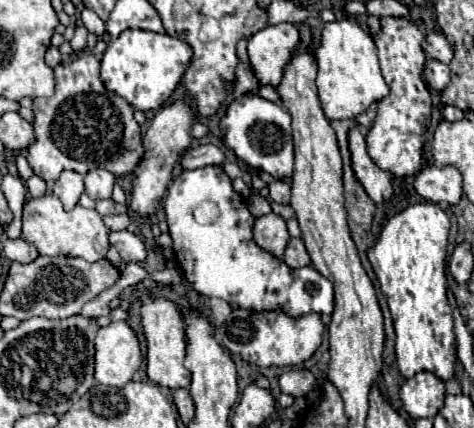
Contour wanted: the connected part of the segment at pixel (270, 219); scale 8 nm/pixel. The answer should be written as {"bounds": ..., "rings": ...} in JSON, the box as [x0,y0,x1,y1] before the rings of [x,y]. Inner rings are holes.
{"bounds":[254,214,290,258],"rings":[[[268,214],[262,218],[256,218],[254,222],[254,242],[258,244],[258,248],[270,252],[272,256],[280,258],[284,254],[284,248],[290,240],[290,234],[286,230],[286,222],[276,216],[276,214]]]}

